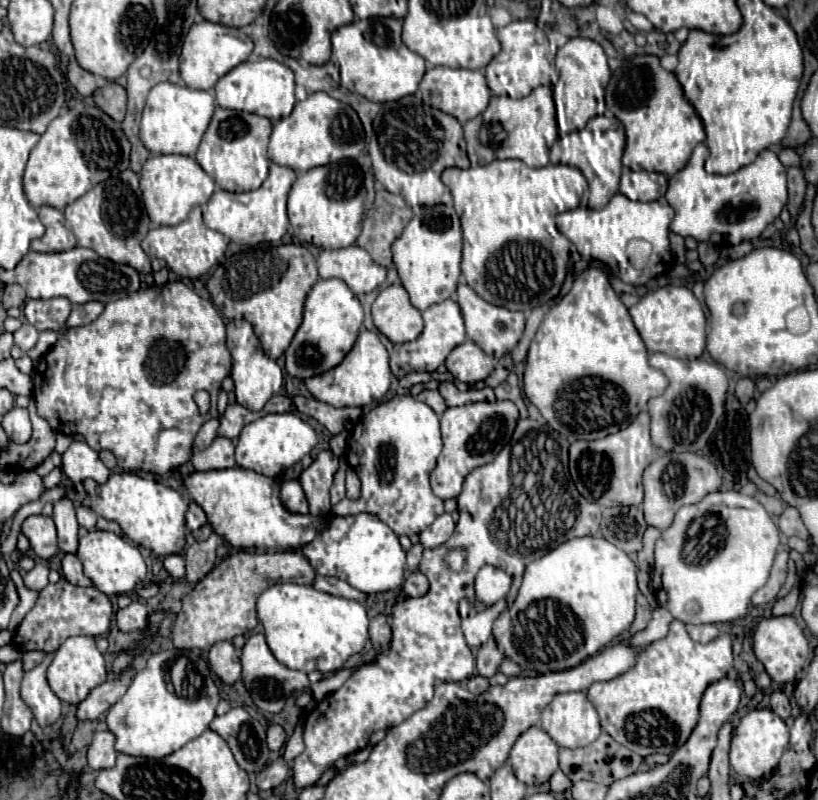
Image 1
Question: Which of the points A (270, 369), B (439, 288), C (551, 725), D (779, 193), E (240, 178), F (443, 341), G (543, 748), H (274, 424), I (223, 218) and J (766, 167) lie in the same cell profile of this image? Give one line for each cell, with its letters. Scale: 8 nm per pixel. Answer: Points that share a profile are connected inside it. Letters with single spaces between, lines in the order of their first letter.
A
B
C
D J
E
F
G
H
I

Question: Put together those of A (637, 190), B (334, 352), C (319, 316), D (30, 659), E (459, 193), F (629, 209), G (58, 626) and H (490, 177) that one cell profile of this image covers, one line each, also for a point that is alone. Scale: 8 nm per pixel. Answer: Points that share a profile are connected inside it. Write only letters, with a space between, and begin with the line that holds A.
A
B C
D
E H
F
G

